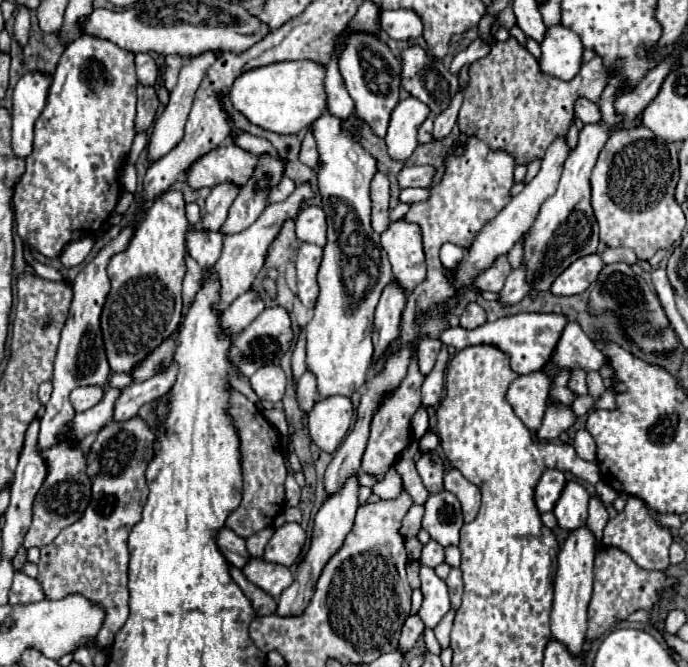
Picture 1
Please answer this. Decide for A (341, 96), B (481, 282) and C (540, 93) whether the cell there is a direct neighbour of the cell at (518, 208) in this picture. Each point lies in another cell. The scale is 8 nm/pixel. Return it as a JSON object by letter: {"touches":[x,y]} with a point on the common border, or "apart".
{"A":"apart","B":{"touches":[488,266]},"C":{"touches":[550,143]}}

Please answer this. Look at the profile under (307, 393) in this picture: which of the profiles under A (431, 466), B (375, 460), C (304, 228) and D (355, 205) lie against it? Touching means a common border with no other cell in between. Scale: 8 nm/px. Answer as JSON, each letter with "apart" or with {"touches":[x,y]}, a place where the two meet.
{"A":"apart","B":"apart","C":"apart","D":{"touches":[316,382]}}

